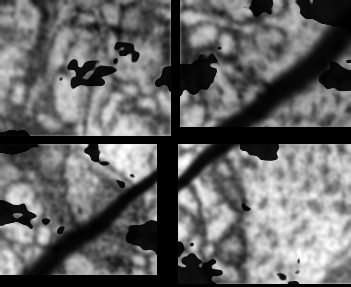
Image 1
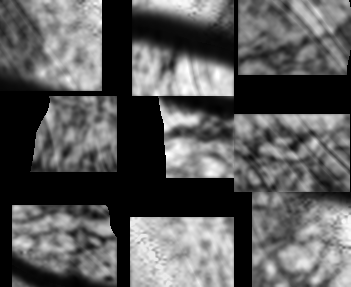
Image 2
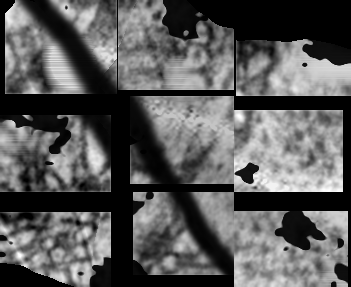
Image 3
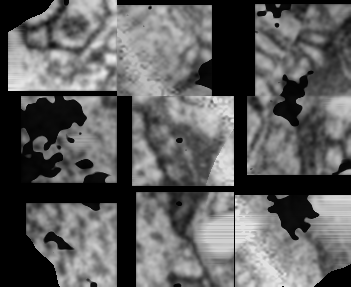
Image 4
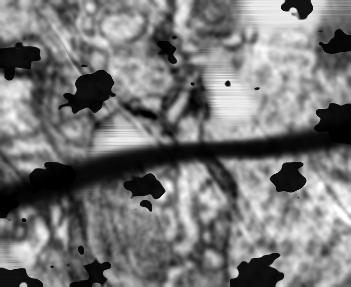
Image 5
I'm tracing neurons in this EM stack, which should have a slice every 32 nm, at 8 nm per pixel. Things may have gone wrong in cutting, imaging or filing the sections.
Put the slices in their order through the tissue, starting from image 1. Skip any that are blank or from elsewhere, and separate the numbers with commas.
1, 4, 3, 2, 5

